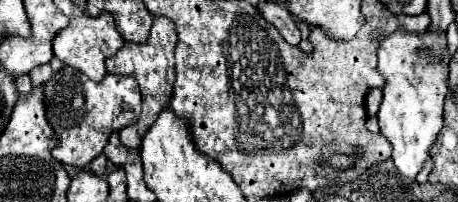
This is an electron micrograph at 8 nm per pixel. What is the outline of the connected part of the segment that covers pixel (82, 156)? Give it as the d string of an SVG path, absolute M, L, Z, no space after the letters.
M64 66L44 84L44 94L48 122L60 140L60 146L54 148L52 156L70 168L86 168L98 154L102 154L110 134L136 124L142 112L136 80L114 74L106 74L102 82L92 82L82 72Z

